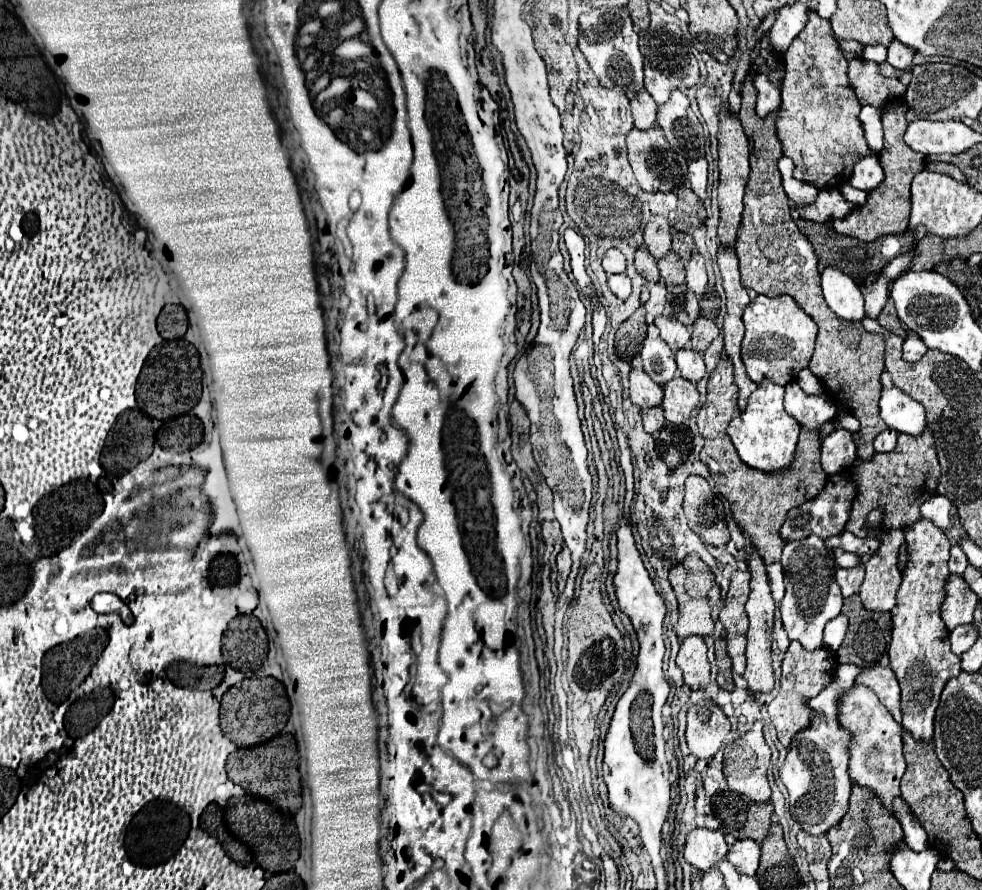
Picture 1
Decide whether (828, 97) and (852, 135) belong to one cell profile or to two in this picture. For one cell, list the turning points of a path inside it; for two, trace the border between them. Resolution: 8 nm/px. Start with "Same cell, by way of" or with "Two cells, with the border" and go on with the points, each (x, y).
Same cell, by way of (830, 120)

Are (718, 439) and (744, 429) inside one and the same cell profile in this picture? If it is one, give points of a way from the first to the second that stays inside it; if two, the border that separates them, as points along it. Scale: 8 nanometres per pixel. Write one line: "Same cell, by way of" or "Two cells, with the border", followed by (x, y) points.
Two cells, with the border (739, 410), (738, 415), (728, 423), (728, 437), (736, 448), (741, 462), (744, 462), (753, 469)

